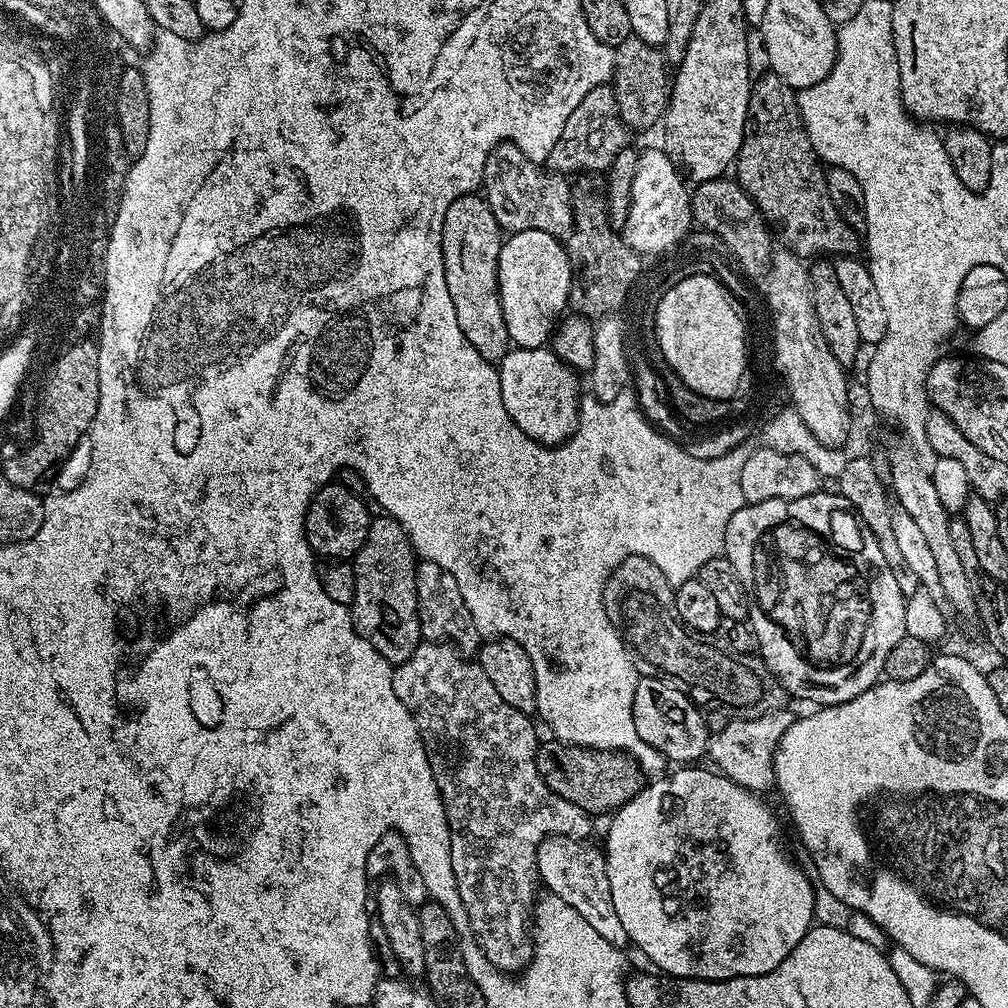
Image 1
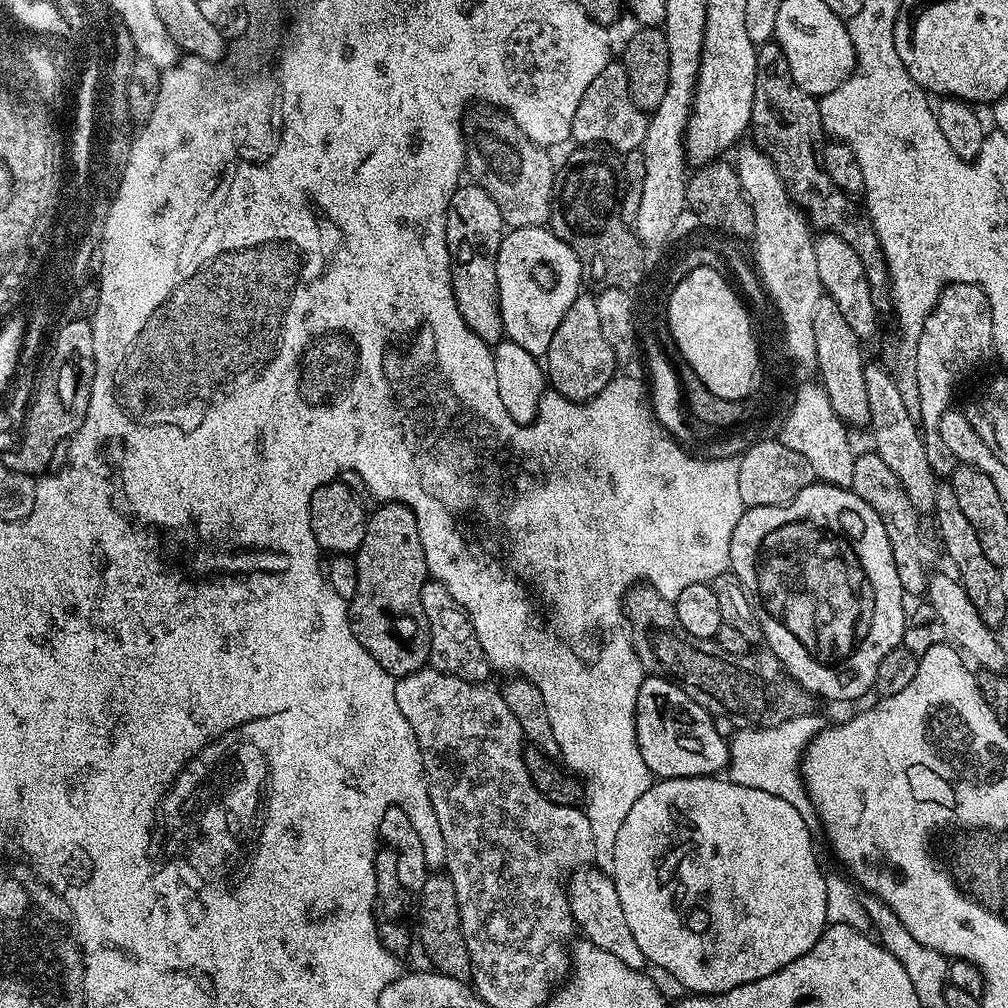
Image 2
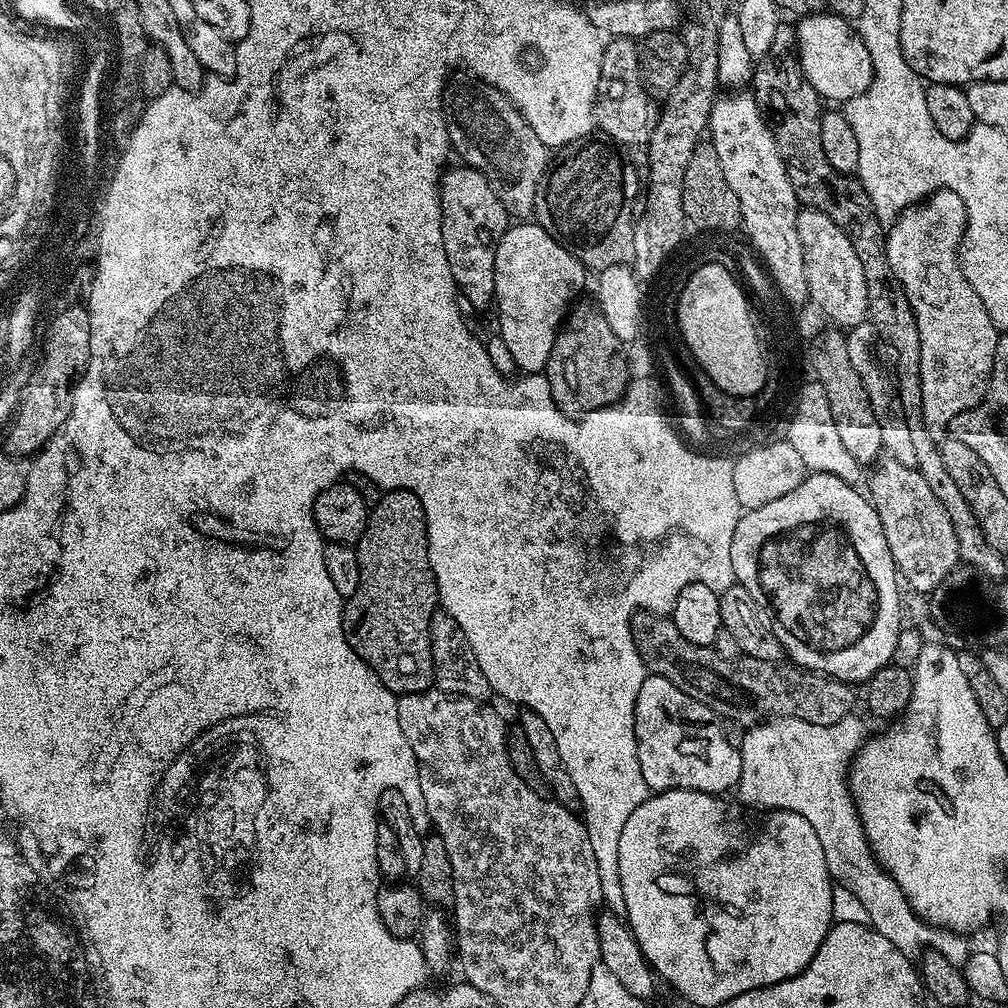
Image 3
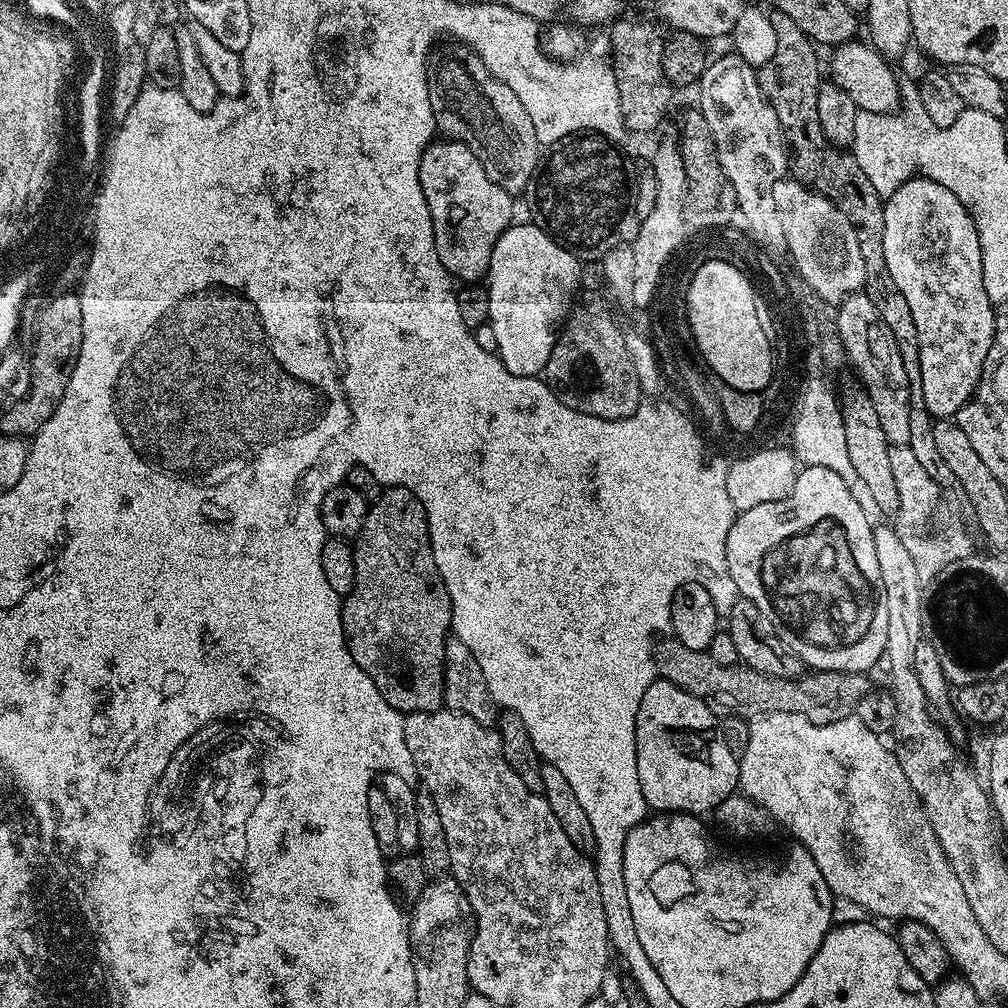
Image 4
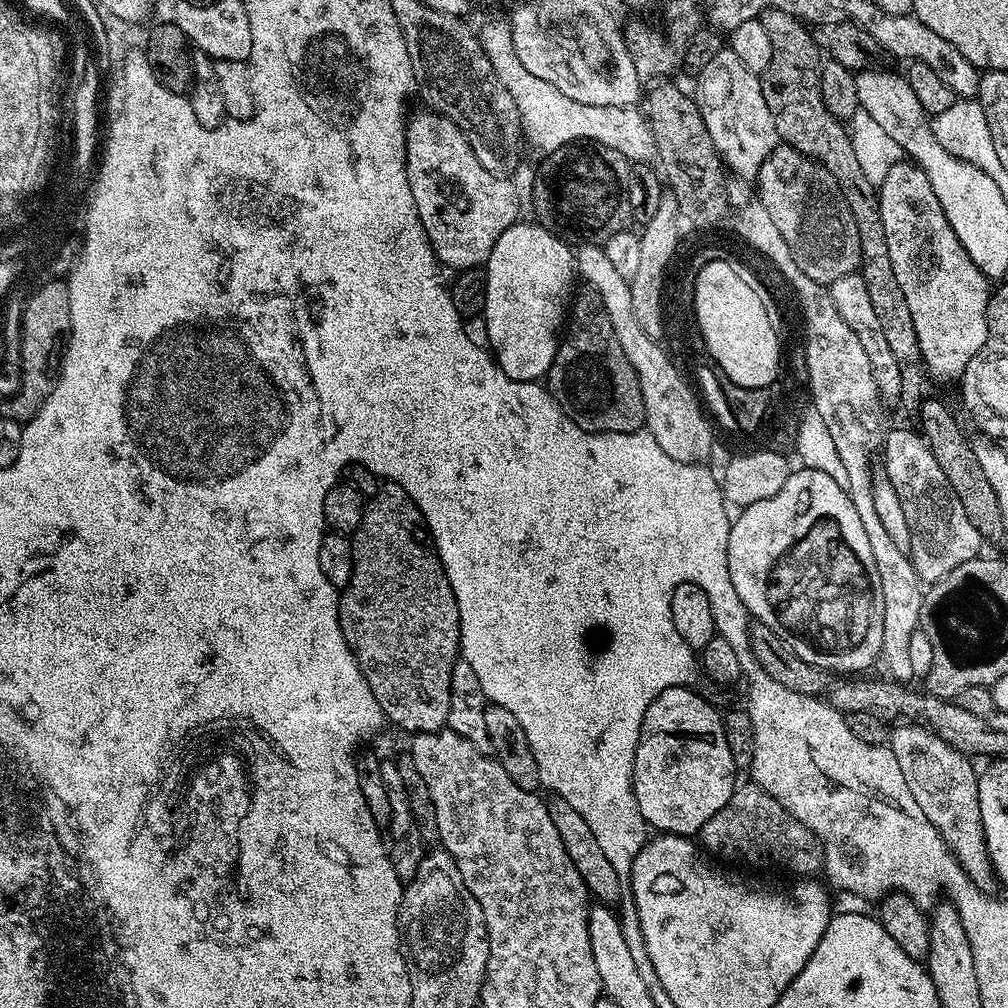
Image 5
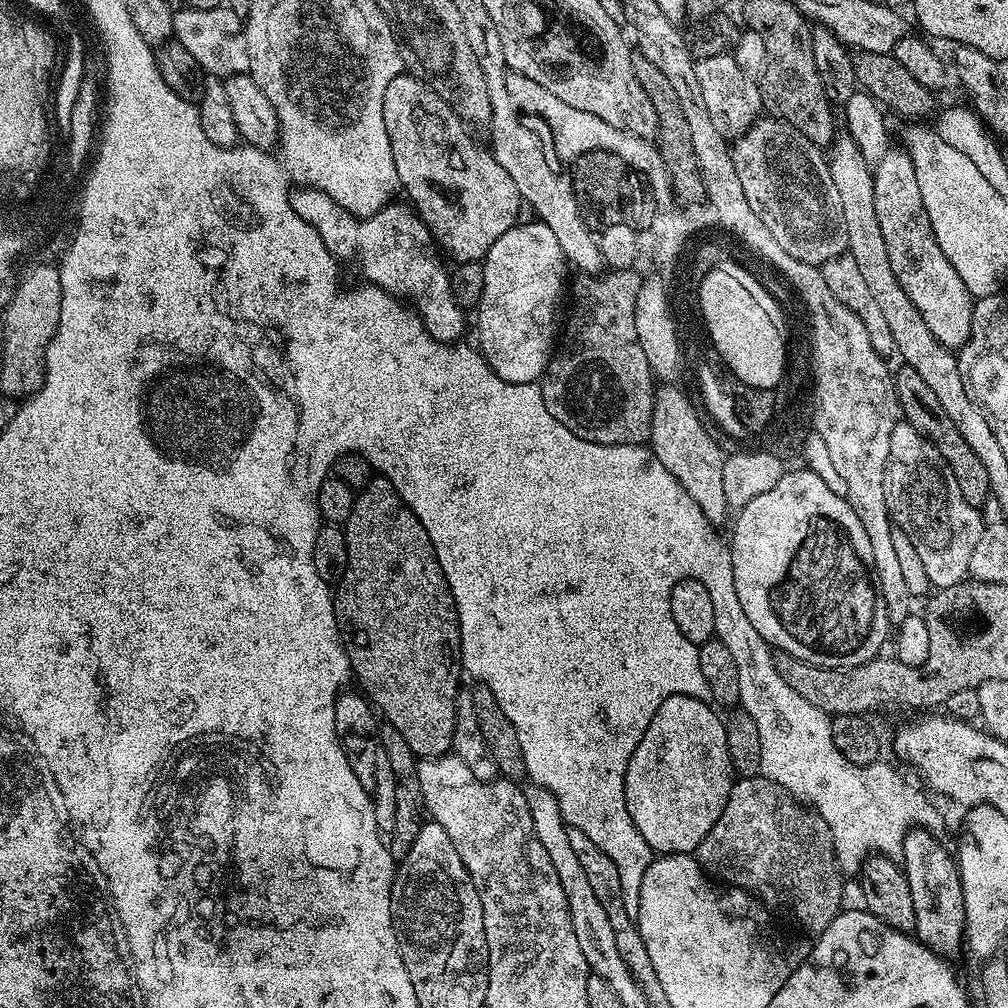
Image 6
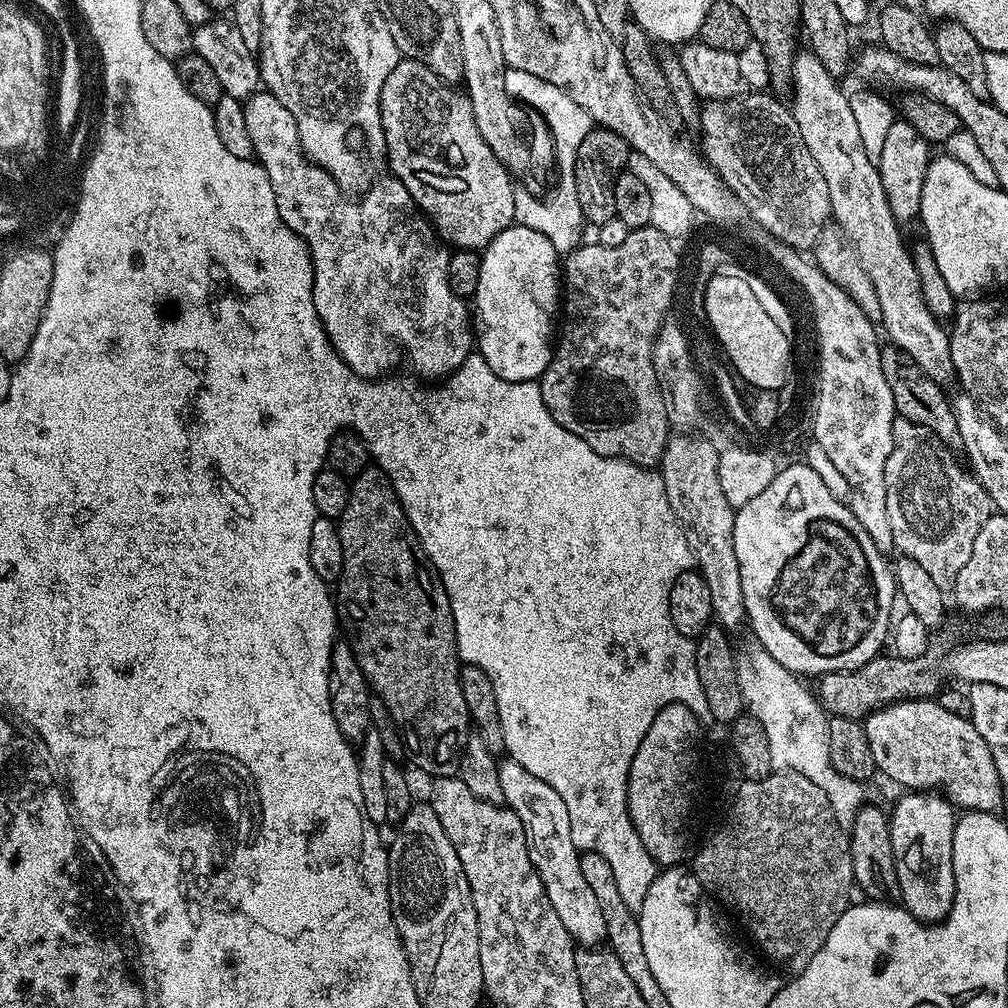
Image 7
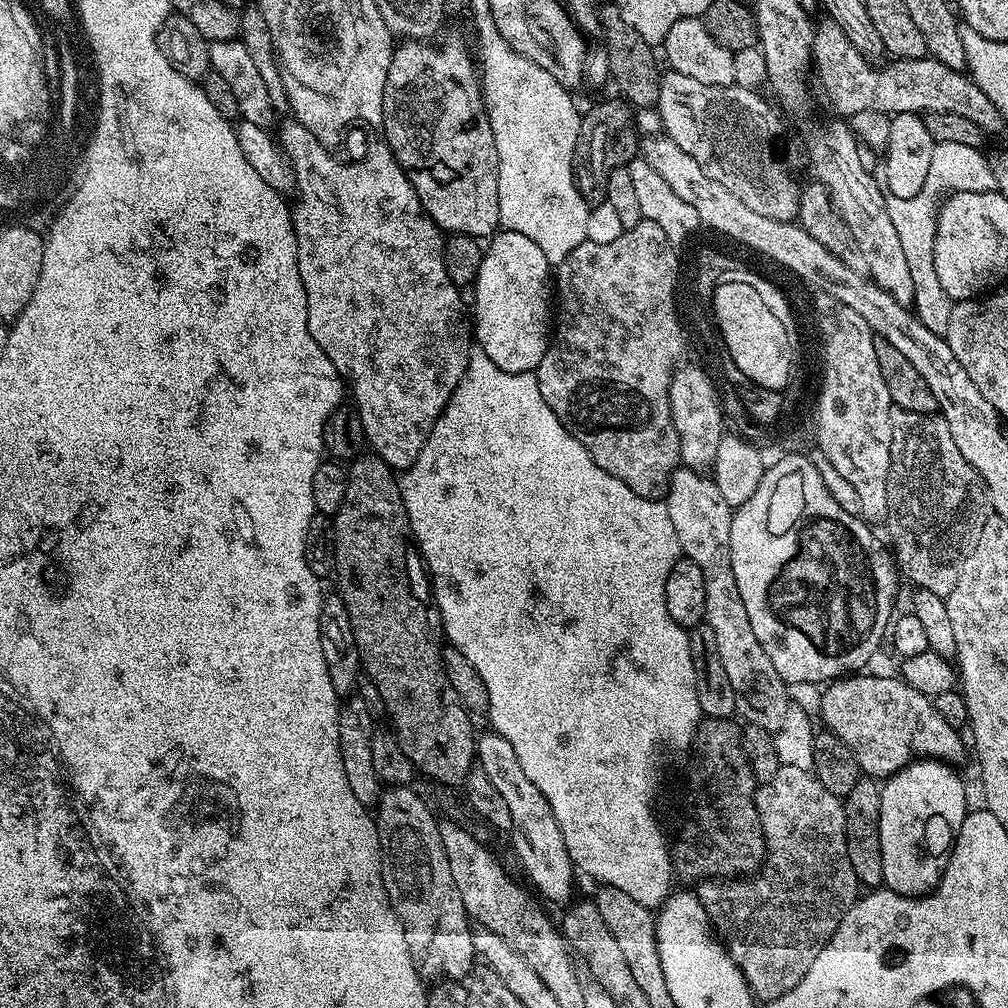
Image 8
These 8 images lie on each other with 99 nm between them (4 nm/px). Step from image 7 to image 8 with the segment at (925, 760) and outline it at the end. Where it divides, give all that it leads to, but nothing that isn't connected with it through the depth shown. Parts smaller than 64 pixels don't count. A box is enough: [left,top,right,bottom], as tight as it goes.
[820,674,964,777]

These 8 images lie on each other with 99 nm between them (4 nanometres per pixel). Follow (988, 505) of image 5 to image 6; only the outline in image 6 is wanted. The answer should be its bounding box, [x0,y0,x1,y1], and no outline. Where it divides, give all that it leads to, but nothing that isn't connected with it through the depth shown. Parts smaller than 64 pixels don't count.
[894,363,992,505]

